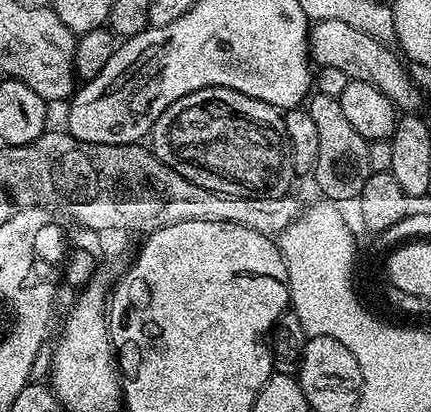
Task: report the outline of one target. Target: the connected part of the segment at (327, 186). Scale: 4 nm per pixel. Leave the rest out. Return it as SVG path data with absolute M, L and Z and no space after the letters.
M317 92L308 97L307 107L319 133L319 162L315 162L312 179L317 179L317 188L325 195L322 197L326 201L356 201L357 195L363 190L363 182L367 182L370 173L367 162L369 141L351 127L350 120L343 115L343 106L338 97Z

